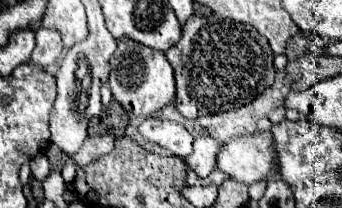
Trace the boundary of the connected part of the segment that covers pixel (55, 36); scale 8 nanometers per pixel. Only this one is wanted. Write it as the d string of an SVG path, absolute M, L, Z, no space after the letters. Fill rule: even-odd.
M41 22L33 24L35 30L35 50L31 56L31 62L37 66L49 66L53 62L59 60L59 56L63 54L63 42L61 42L61 34L53 28L45 28Z

